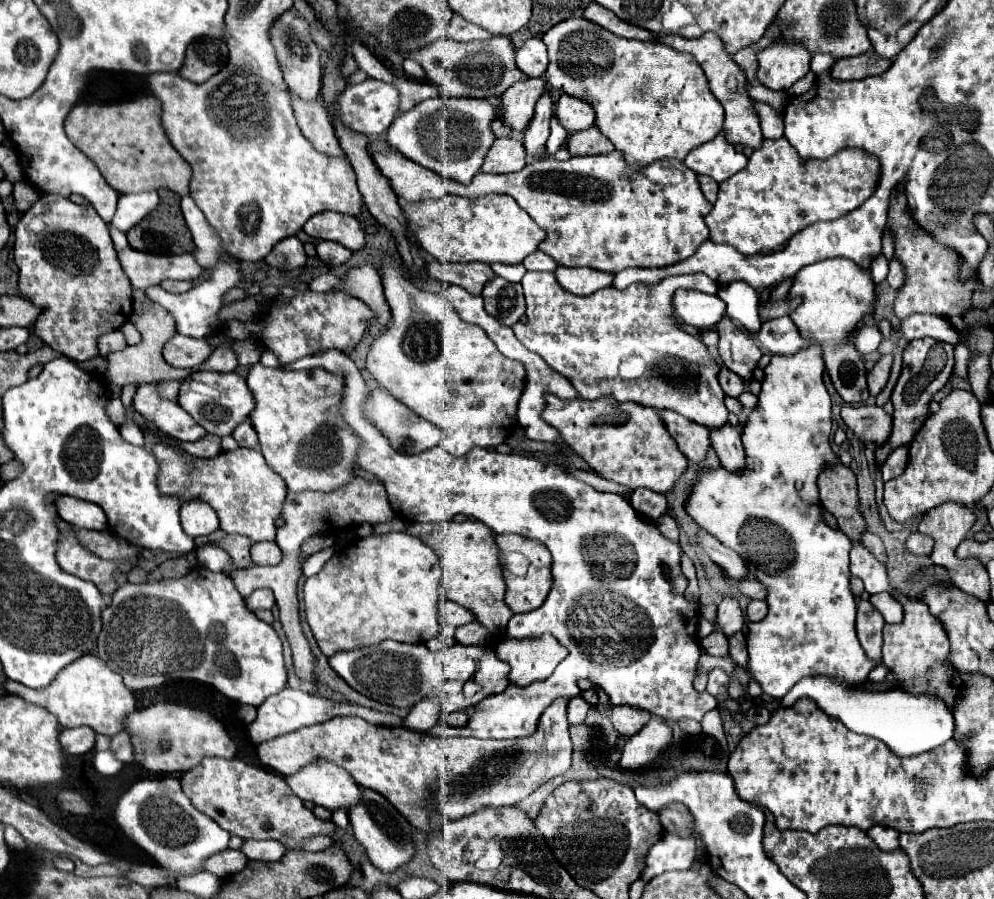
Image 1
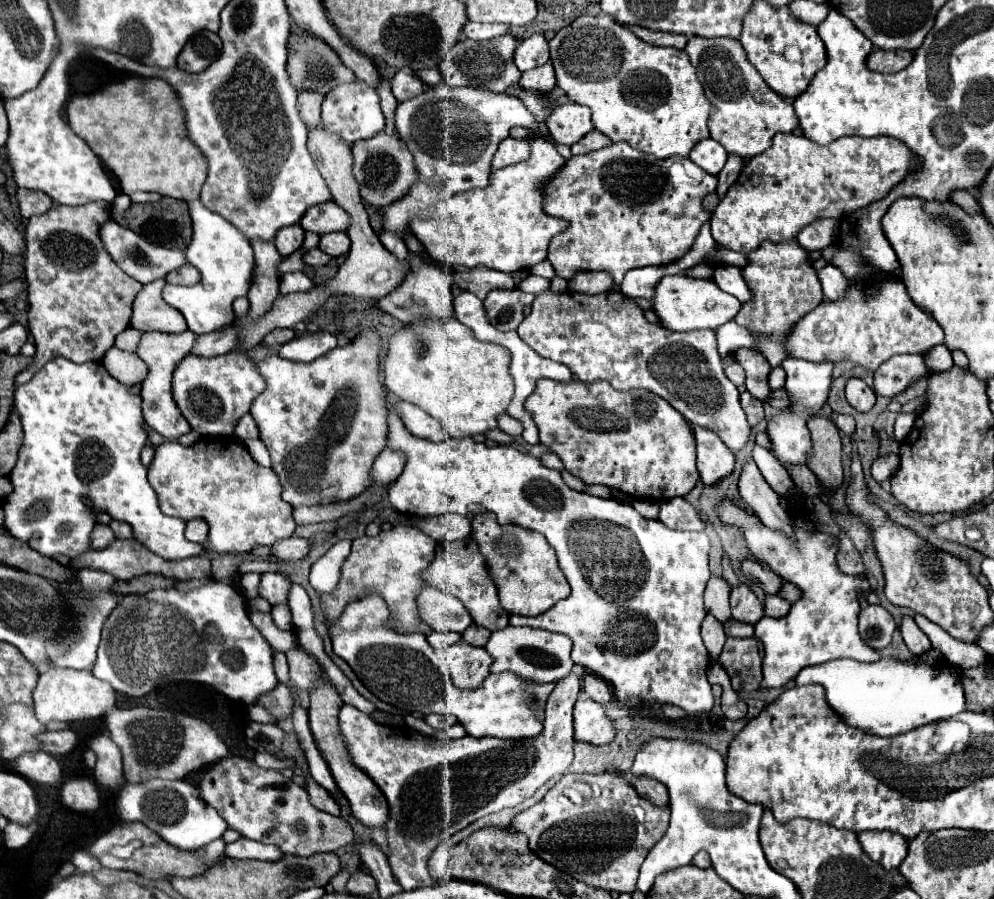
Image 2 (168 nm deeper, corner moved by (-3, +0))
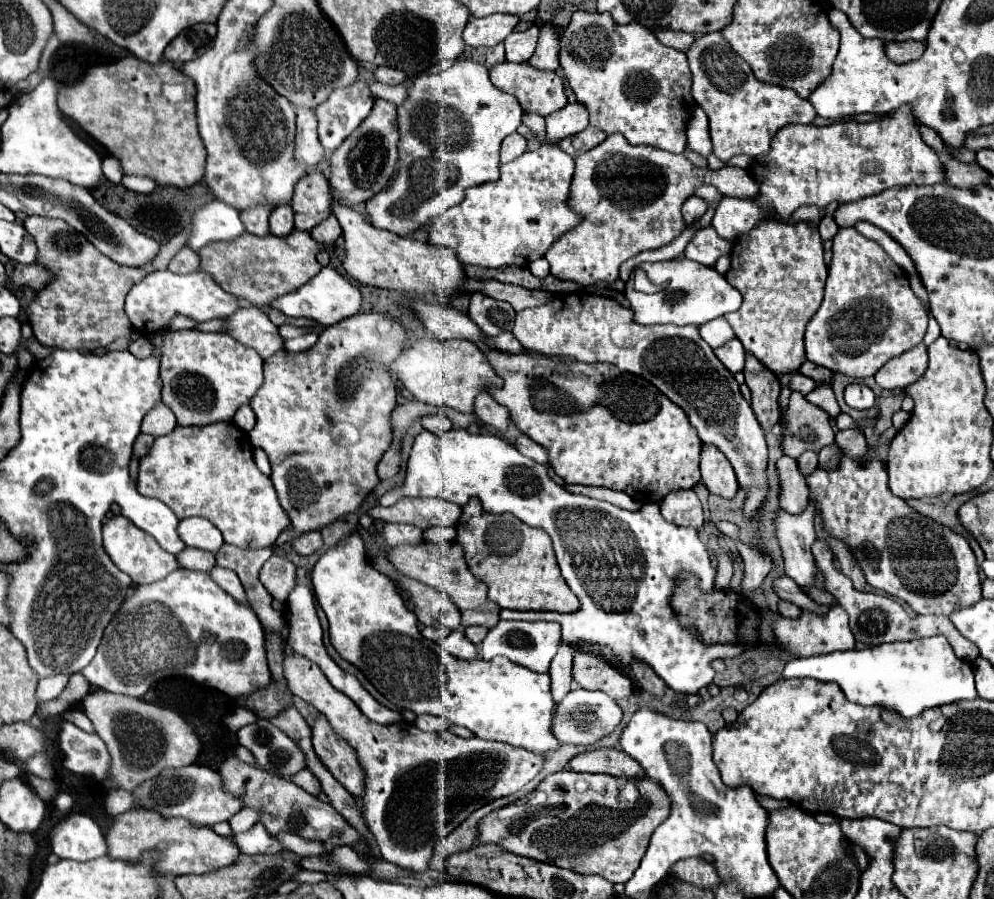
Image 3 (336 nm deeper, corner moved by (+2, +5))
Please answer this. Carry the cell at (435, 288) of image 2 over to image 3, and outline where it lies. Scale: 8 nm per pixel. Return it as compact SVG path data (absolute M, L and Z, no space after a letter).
M437 297L417 299L413 303L413 311L437 339L469 339L487 355L487 361L503 379L501 389L487 385L489 395L493 395L501 405L509 409L511 421L521 433L547 449L549 463L565 483L625 491L639 503L659 503L667 493L675 489L693 489L699 483L699 455L703 443L697 431L691 427L685 411L669 401L653 383L633 373L623 373L609 363L587 365L557 357L537 357L525 353L509 355L495 351L485 343L483 331L467 315L461 315L457 309L445 305Z

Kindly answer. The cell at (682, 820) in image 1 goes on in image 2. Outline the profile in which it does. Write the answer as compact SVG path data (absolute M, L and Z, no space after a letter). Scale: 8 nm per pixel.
M626 776L626 778L628 778L628 782L632 782L636 792L640 792L640 796L648 798L654 806L670 806L670 796L668 796L668 790L664 788L664 784L654 782L654 780L632 780L632 776Z

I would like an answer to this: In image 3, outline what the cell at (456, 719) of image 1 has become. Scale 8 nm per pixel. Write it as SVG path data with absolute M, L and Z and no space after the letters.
M417 715L415 725L421 731L441 731L447 727L447 721L441 717L435 717L435 715Z

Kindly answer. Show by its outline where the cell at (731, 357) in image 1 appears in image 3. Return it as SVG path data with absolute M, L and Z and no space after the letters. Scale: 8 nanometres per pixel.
M747 353L745 363L745 383L751 389L751 407L757 421L765 431L771 431L779 423L779 391L781 385L777 375L771 375L763 363L759 363L751 353Z

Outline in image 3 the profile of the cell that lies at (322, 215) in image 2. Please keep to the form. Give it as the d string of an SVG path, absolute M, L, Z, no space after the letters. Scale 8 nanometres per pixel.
M315 171L299 179L291 207L295 211L295 229L311 231L317 223L321 223L321 219L331 213L331 193L325 175Z

